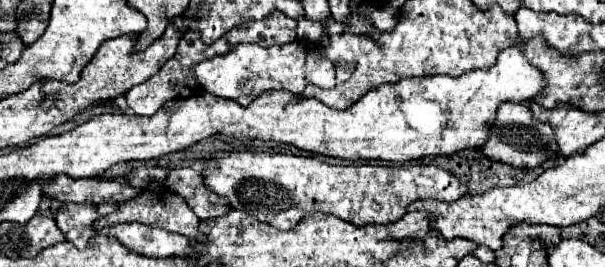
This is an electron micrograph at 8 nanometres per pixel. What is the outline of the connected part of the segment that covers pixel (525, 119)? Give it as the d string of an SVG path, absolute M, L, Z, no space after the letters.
M504 102L498 108L494 126L490 126L488 140L478 148L480 154L494 162L504 162L514 168L528 168L534 170L536 166L542 166L546 160L558 158L558 142L554 142L554 130L548 122L538 122L528 104L512 104Z

